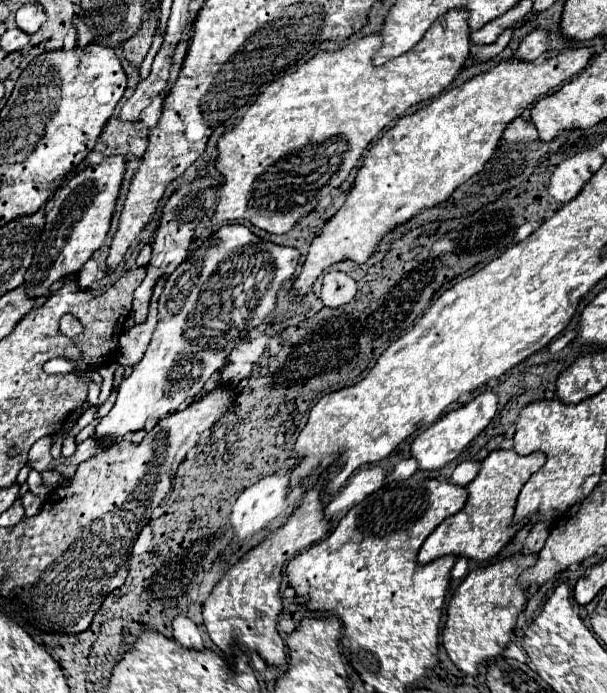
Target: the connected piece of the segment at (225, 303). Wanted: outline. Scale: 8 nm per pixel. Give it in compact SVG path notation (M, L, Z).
M223 225L205 241L205 245L199 247L199 251L185 259L185 263L181 263L177 271L173 271L173 275L169 275L169 279L165 281L163 293L159 297L157 329L153 333L149 349L145 351L145 357L121 383L115 407L95 427L93 437L101 443L101 447L109 449L123 435L141 431L147 419L163 419L165 415L179 411L183 403L193 401L201 393L205 381L225 365L227 355L239 341L245 339L247 331L263 323L263 319L273 311L277 291L283 281L293 277L297 263L297 249L269 243L253 235L245 225Z

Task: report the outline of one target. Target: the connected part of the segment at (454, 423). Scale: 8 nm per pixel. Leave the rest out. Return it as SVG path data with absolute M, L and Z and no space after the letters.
M487 391L487 393L477 395L467 405L443 415L429 429L425 429L411 445L411 453L419 461L419 467L421 469L439 469L447 465L449 461L453 461L455 457L459 457L465 451L465 447L489 425L495 411L497 411L497 395Z

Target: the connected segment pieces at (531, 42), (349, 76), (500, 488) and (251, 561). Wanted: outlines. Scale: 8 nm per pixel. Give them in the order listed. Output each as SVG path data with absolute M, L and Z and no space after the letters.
M535 29L533 33L529 33L529 35L521 41L521 45L517 47L513 59L521 59L521 61L527 61L527 63L537 61L537 59L547 51L547 37L549 37L547 31Z
M449 11L423 35L421 43L405 55L373 67L373 55L381 47L379 35L361 37L355 43L339 51L319 51L311 61L303 63L295 73L289 73L271 83L257 101L247 109L243 119L227 129L217 143L215 169L223 175L221 195L211 217L213 227L221 227L225 221L245 219L253 227L267 233L283 235L317 203L337 189L357 165L367 145L395 119L407 113L413 105L437 97L459 73L469 57L469 27L465 27L465 15L461 11Z
M493 451L489 457L483 459L483 467L479 475L467 485L469 499L465 507L447 517L423 543L419 551L419 563L431 563L443 555L457 555L467 557L475 561L487 561L495 557L513 537L515 533L526 525L530 518L525 518L520 523L513 521L515 515L515 503L521 487L527 483L527 479L547 461L543 453L531 453L531 455L517 455L511 451Z
M323 479L305 491L295 513L279 529L267 535L257 547L247 551L213 587L203 605L203 619L211 641L223 653L227 653L233 643L241 643L247 649L255 649L269 665L285 663L285 643L277 631L277 617L283 611L281 573L287 559L309 549L331 529L331 521L325 519L325 507L319 497L321 487Z

